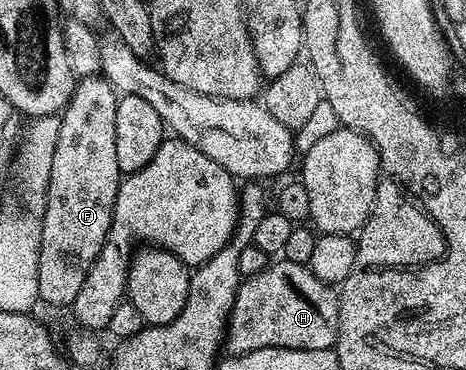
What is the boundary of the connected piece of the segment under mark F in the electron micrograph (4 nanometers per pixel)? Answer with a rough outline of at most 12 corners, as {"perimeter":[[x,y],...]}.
{"perimeter":[[81,77],[62,111],[39,301],[71,307],[112,227],[116,90]]}

